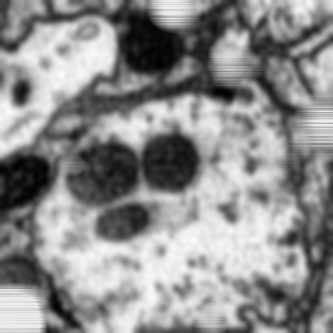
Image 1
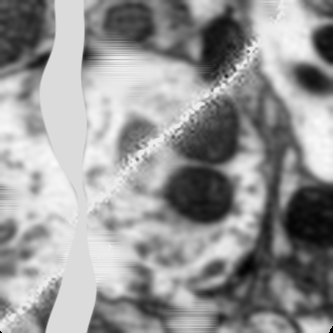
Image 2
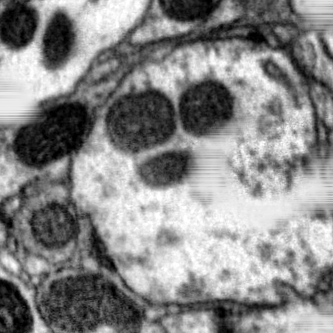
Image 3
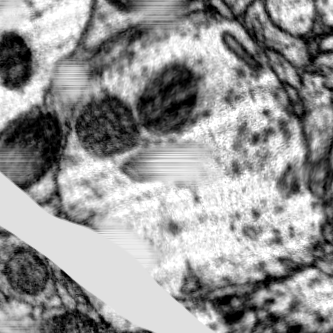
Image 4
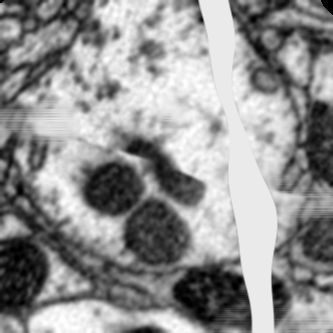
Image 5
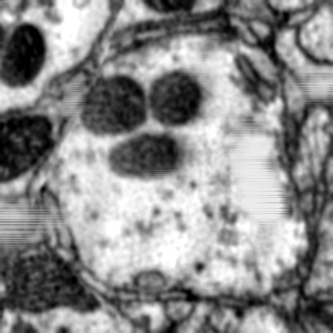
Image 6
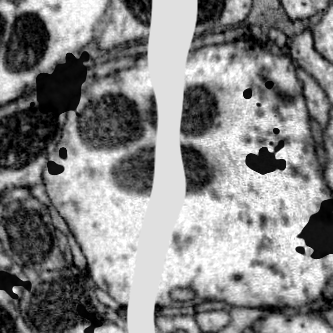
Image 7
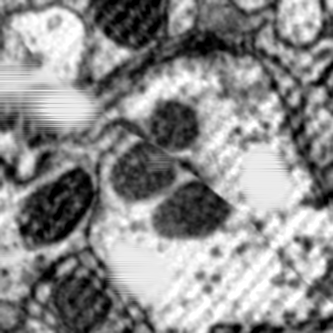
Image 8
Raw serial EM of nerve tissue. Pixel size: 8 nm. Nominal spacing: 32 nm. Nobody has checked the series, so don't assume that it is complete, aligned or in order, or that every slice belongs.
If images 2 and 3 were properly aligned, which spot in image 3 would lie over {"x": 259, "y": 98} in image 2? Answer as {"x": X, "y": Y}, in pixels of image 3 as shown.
{"x": 94, "y": 85}

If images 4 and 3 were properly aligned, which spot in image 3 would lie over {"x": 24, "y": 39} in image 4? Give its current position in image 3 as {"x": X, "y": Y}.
{"x": 74, "y": 20}

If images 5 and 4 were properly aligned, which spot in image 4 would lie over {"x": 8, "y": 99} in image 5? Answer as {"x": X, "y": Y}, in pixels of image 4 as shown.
{"x": 273, "y": 63}

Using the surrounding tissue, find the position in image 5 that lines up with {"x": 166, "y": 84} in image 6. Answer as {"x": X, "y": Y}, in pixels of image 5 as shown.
{"x": 107, "y": 204}

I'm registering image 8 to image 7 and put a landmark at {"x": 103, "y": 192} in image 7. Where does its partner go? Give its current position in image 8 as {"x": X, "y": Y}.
{"x": 148, "y": 244}

